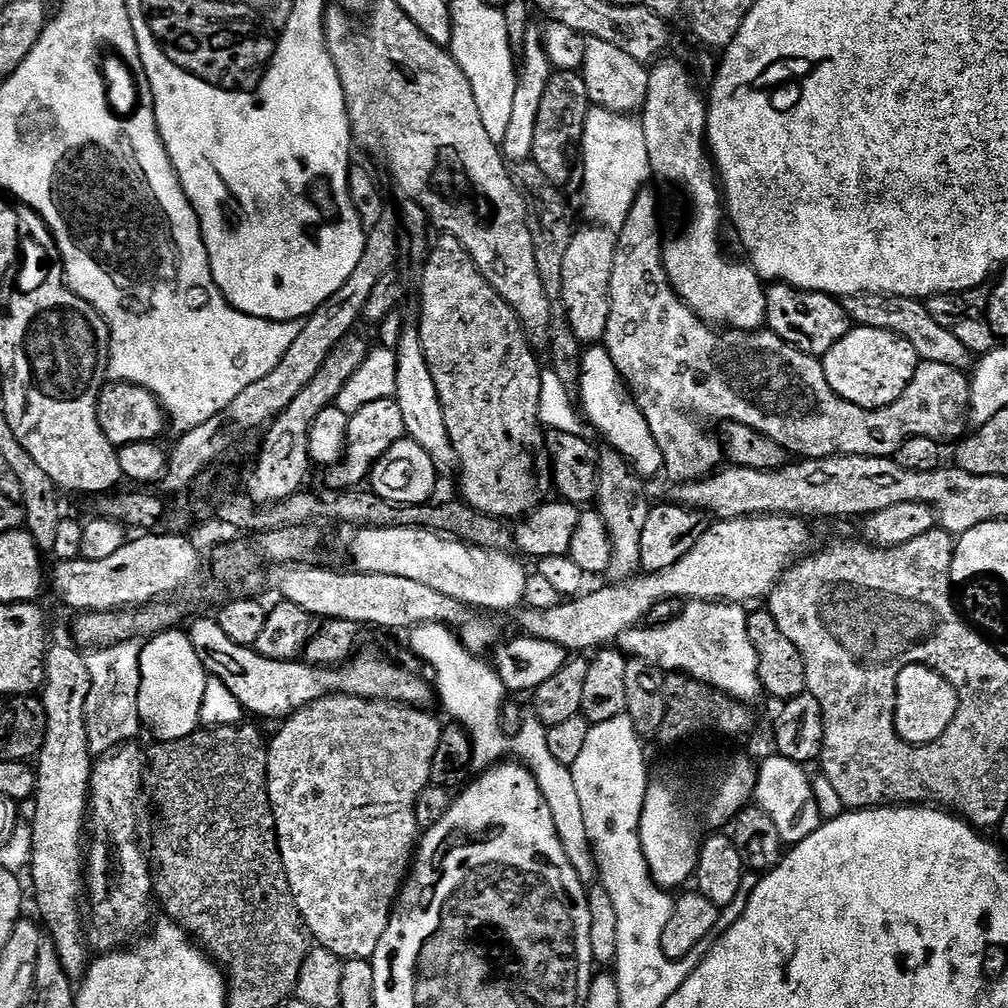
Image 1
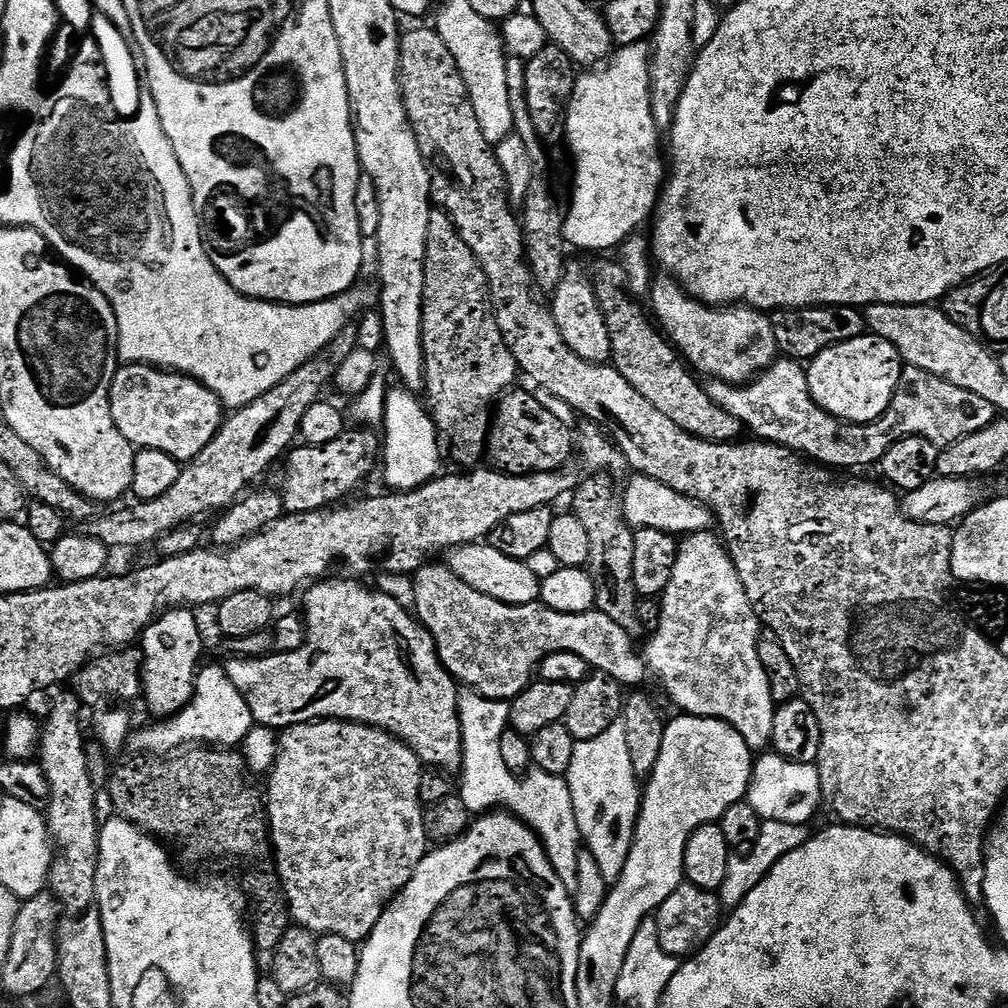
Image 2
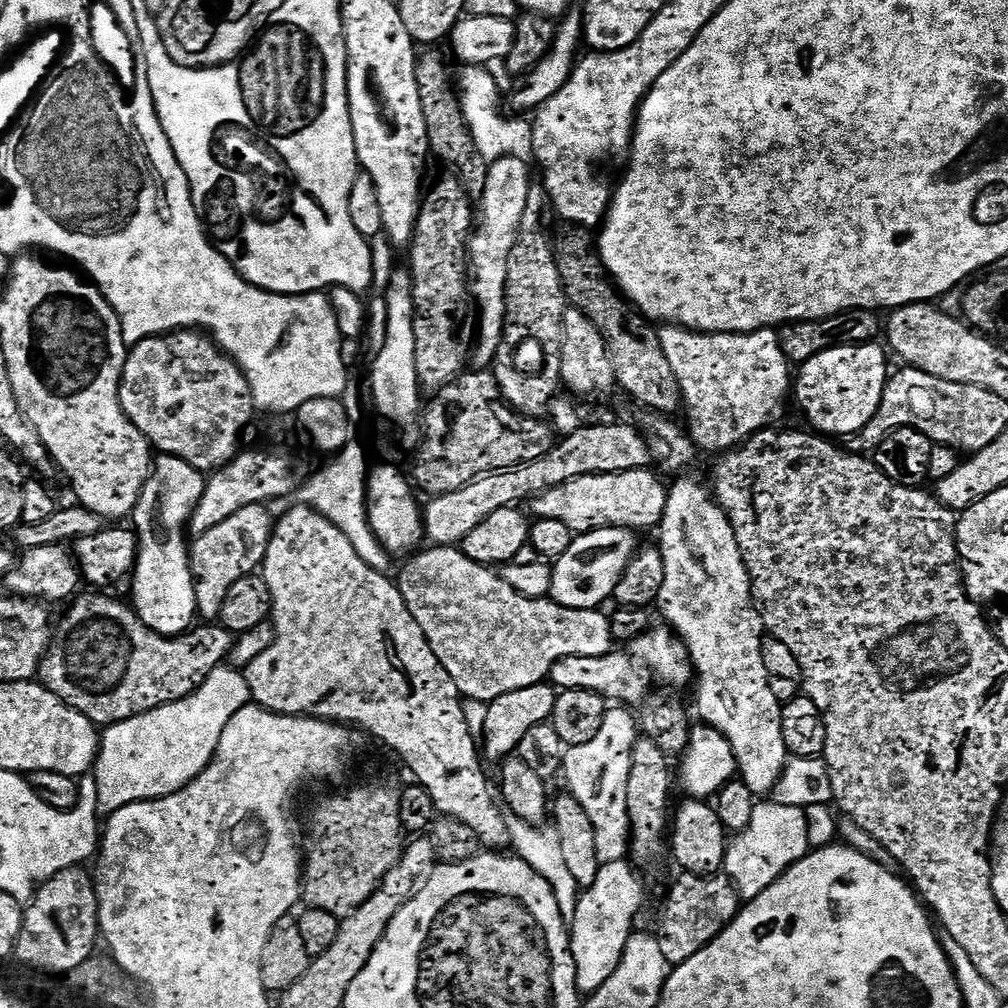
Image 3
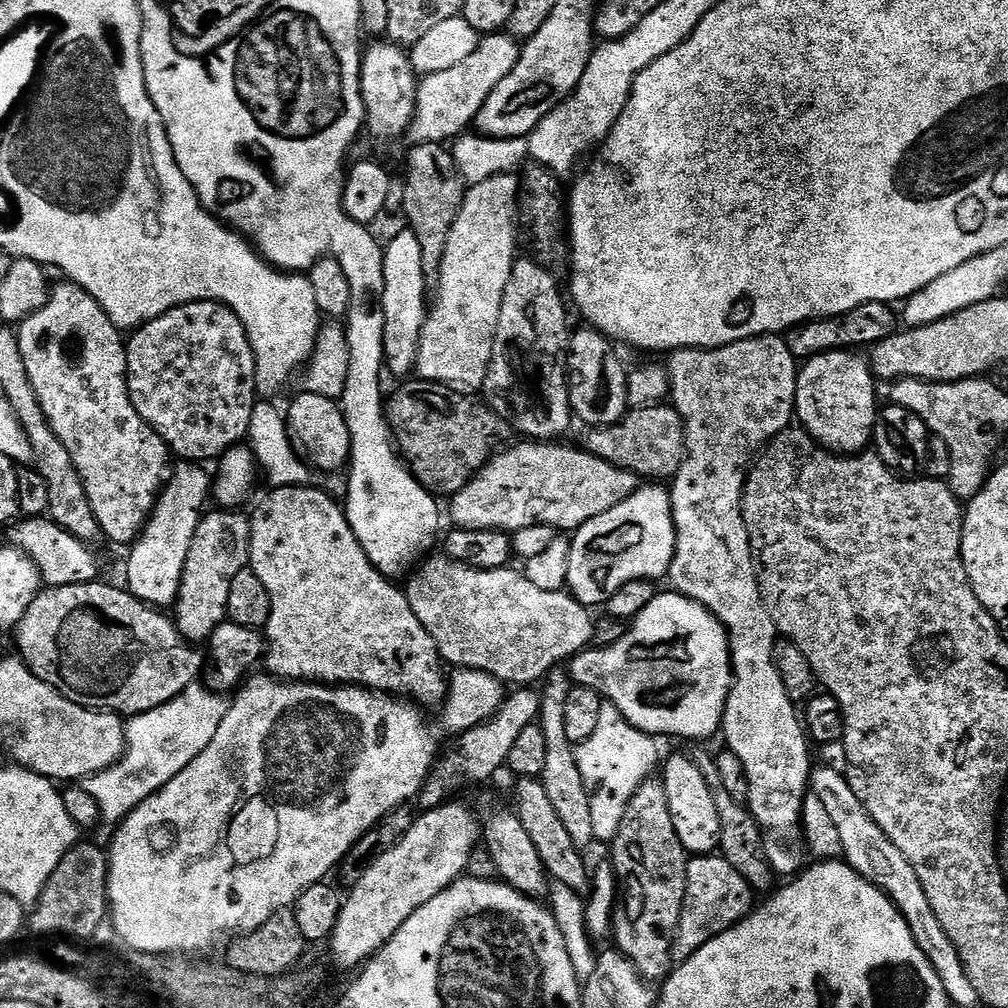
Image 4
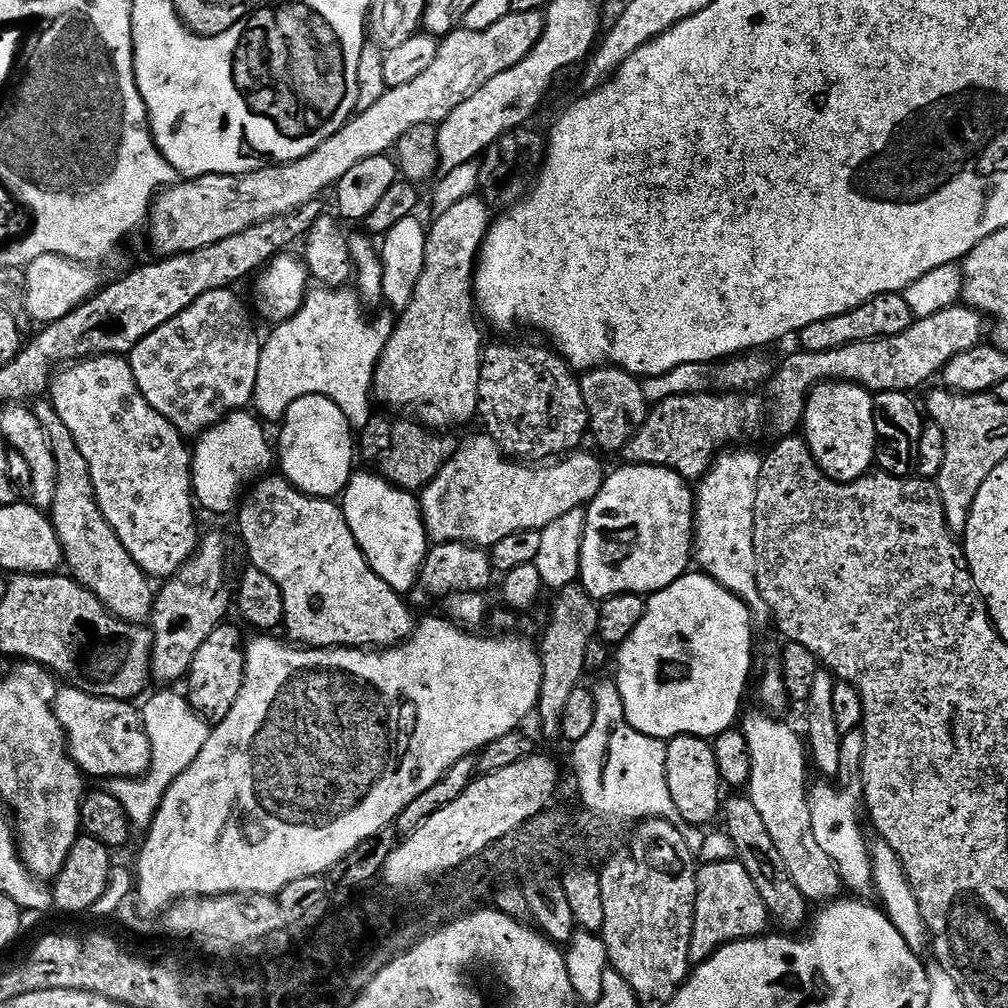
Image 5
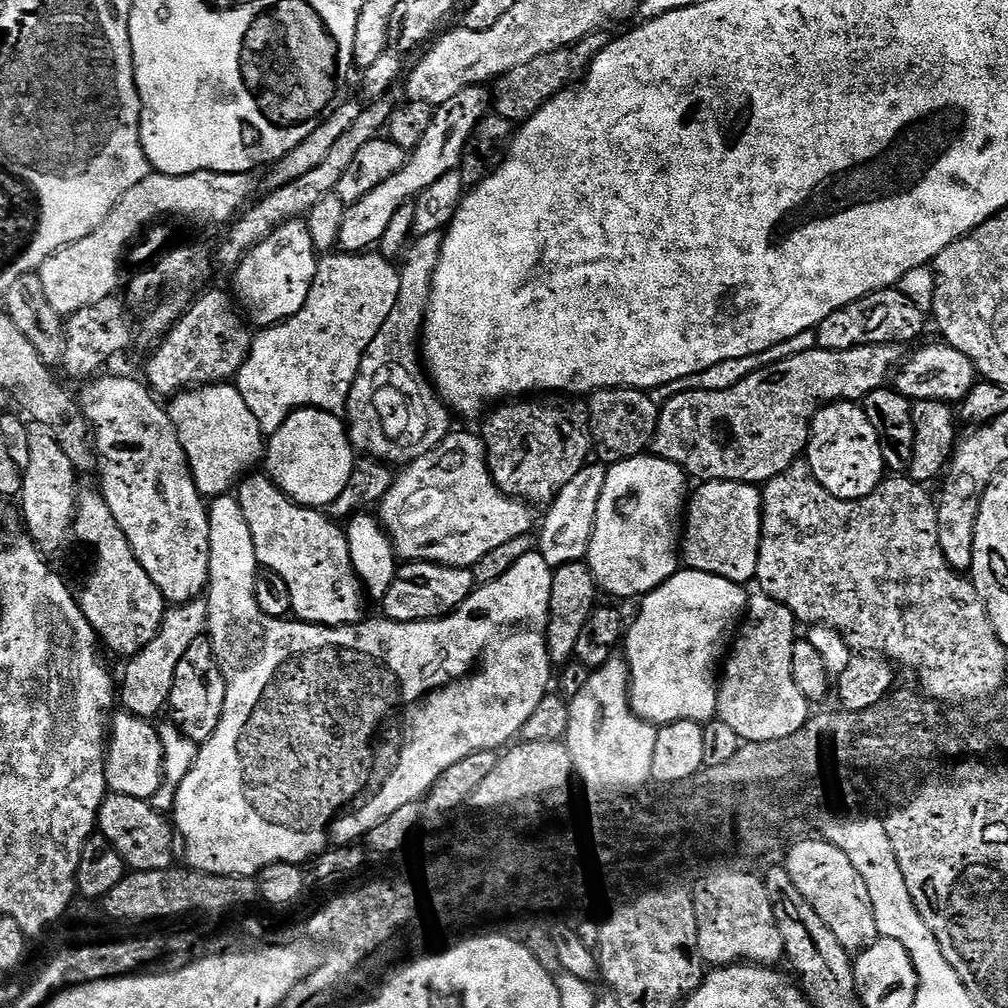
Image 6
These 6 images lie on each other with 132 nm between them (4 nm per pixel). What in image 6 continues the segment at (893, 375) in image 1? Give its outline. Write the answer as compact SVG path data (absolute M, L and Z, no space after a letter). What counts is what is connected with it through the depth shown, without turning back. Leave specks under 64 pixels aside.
M837 402L819 408L812 420L806 459L814 478L834 498L861 500L866 498L886 479L882 446L870 418L856 402Z

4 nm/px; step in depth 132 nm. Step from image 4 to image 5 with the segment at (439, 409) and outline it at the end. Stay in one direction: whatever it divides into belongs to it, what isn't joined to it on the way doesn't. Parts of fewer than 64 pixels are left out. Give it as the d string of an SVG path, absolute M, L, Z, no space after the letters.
M380 414L373 415L372 421L358 432L358 456L365 460L367 467L383 480L403 492L419 493L446 466L448 459L456 452L458 440L452 436L439 436L412 420L383 420Z

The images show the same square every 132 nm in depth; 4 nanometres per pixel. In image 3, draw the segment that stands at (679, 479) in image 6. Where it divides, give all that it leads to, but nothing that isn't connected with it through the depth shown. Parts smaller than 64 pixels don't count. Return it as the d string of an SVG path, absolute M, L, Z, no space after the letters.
M599 528L593 532L579 533L573 539L570 550L551 565L551 599L567 608L594 608L613 599L618 582L626 566L636 555L637 533L631 528Z

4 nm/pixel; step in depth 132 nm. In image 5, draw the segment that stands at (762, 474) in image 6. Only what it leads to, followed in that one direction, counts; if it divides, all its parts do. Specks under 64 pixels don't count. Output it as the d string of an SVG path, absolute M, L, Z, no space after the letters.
M957 306L954 308L947 308L946 310L938 310L938 314L930 314L930 318L919 318L908 327L905 332L898 334L897 336L887 336L881 340L859 340L853 344L847 344L842 346L838 350L826 350L825 352L806 352L803 350L796 350L793 356L785 358L781 364L775 369L774 375L766 385L766 391L768 391L768 404L763 400L762 397L756 396L760 394L724 394L728 396L710 396L711 394L701 395L685 395L666 398L660 404L655 405L649 411L648 417L645 420L645 424L641 426L636 434L628 442L626 442L622 451L622 460L624 464L645 464L646 466L655 466L655 468L669 468L670 471L676 472L682 479L689 482L699 482L704 479L704 476L708 472L708 469L712 467L717 455L729 447L728 444L731 440L740 440L743 436L752 436L756 432L756 427L760 423L769 424L777 433L777 437L783 438L785 436L791 436L797 431L804 423L804 411L808 405L808 395L815 390L820 384L827 384L830 380L843 380L845 384L859 384L861 388L868 389L869 392L875 394L877 392L907 392L909 394L915 393L915 388L923 386L927 380L932 380L941 375L944 371L944 367L951 362L954 358L958 358L958 354L966 354L968 350L974 350L979 344L985 339L986 336L986 320L985 317L981 316L980 313L974 311L972 308L967 306Z

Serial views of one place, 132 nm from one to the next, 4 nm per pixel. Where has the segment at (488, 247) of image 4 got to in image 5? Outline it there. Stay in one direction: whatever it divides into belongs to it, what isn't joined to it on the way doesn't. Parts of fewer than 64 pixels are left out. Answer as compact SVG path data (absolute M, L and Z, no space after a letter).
M479 195L466 198L462 202L457 202L452 209L446 210L446 214L436 216L433 224L428 228L428 241L426 242L426 262L422 266L422 278L418 278L418 286L414 290L414 298L410 300L410 306L402 313L399 313L395 321L390 342L386 342L386 350L382 350L382 358L376 367L376 383L374 385L374 396L377 401L389 404L392 408L408 408L411 404L420 404L423 400L432 400L432 408L436 412L441 412L448 420L453 420L456 424L464 424L471 416L477 415L478 406L478 386L480 385L480 365L484 363L484 350L486 340L480 337L479 319L472 320L474 316L474 277L476 274L476 262L480 254L480 245L486 238L490 227L489 205L485 204Z

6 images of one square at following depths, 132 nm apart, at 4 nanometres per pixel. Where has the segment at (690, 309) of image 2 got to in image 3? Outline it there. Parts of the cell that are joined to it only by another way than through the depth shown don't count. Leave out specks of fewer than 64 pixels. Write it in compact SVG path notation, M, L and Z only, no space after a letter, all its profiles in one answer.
M664 324L661 325L657 332L659 334L659 342L662 345L662 350L666 353L666 358L669 359L670 366L673 367L674 378L678 378L678 386L680 387L680 399L682 401L683 411L688 411L688 424L686 423L686 431L692 438L692 443L697 449L708 452L720 452L719 454L727 453L729 450L739 449L740 445L748 439L749 436L755 436L757 432L763 432L765 428L773 423L772 415L779 410L784 404L784 399L789 399L790 389L794 384L793 373L790 361L782 352L779 333L775 329L762 328L752 332L717 332L704 333L694 332L689 328L683 328L680 325Z

